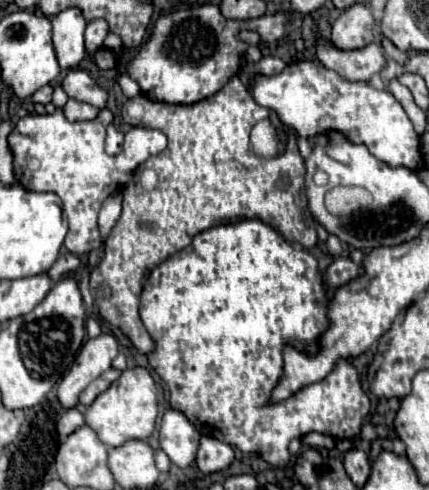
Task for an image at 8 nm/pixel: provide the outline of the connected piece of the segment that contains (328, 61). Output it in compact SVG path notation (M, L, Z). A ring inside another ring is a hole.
M322 35L316 39L316 57L324 67L336 71L348 81L370 81L370 77L384 65L384 55L376 43L346 51L334 47L332 41Z

